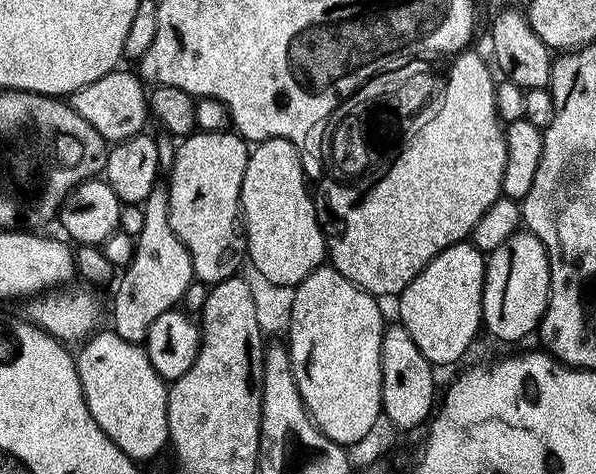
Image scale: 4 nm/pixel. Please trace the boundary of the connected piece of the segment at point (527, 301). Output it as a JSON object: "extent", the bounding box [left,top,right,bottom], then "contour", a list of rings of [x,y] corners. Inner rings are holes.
{"extent":[481,230,549,340],"contour":[[[519,230],[507,238],[485,261],[485,281],[481,290],[481,318],[484,327],[497,340],[521,340],[528,332],[538,331],[549,297],[549,255],[538,236],[528,230]]]}

